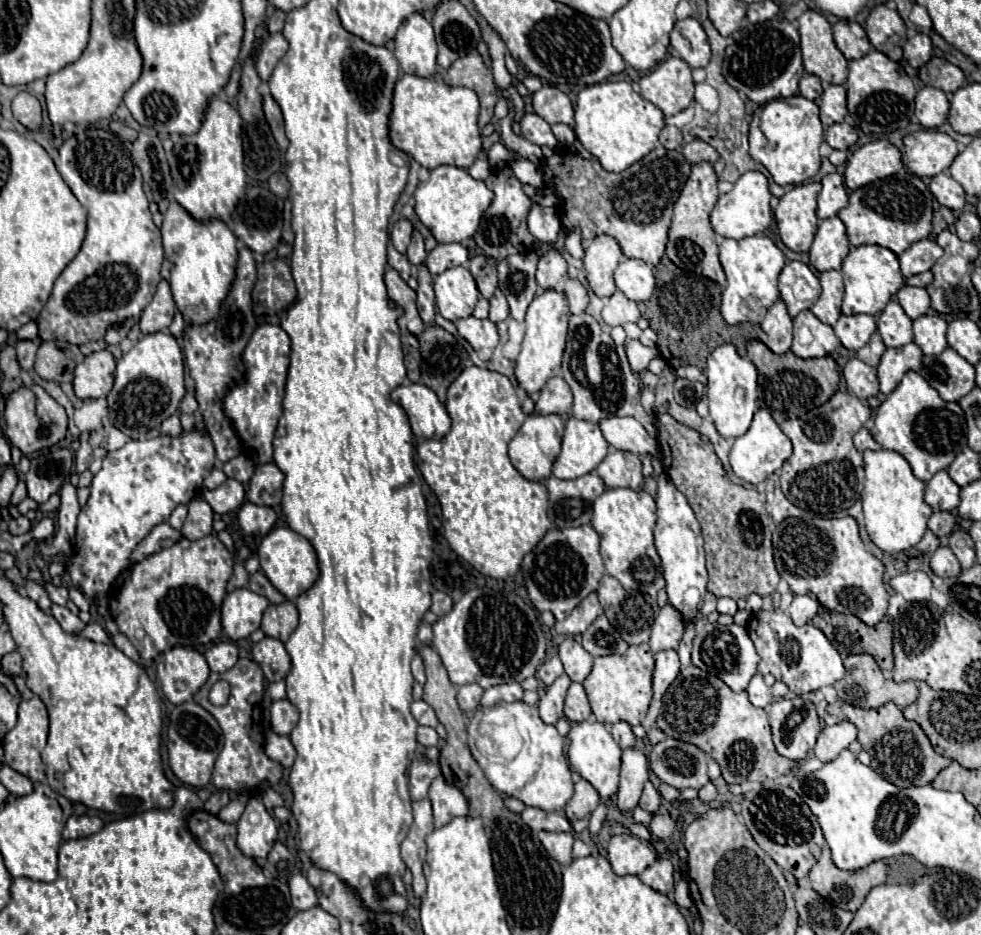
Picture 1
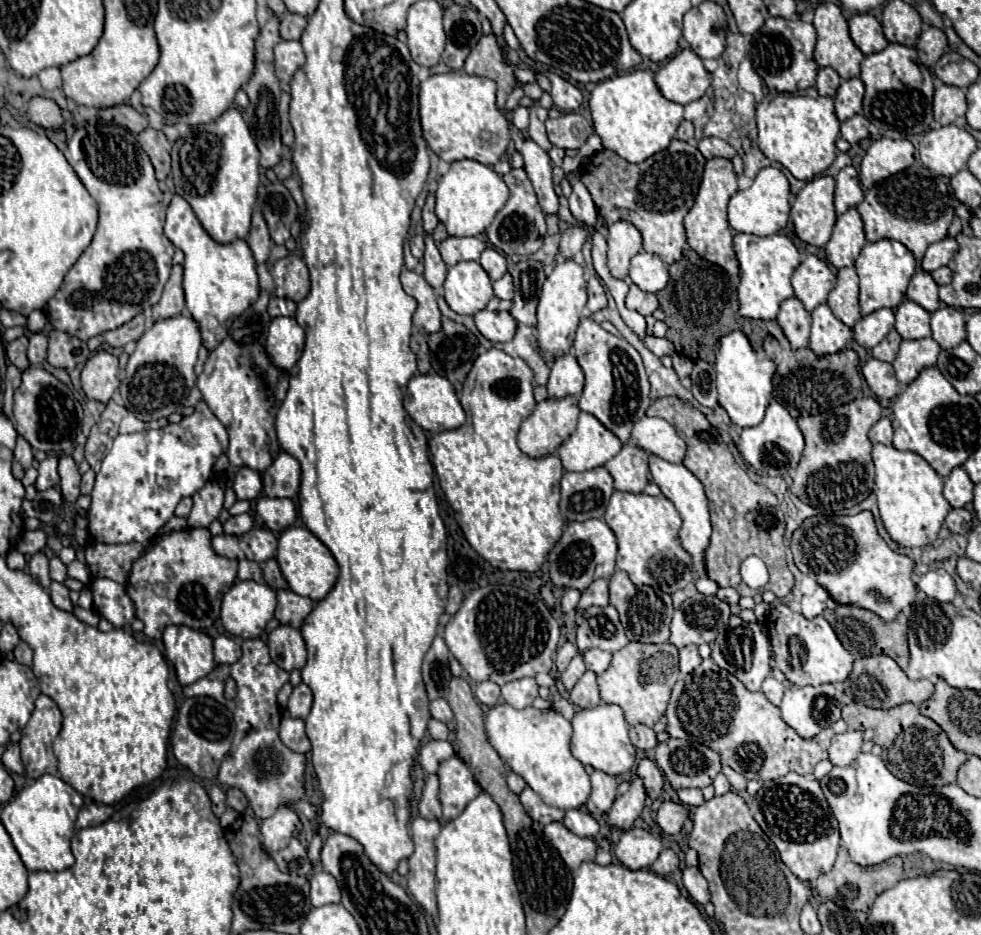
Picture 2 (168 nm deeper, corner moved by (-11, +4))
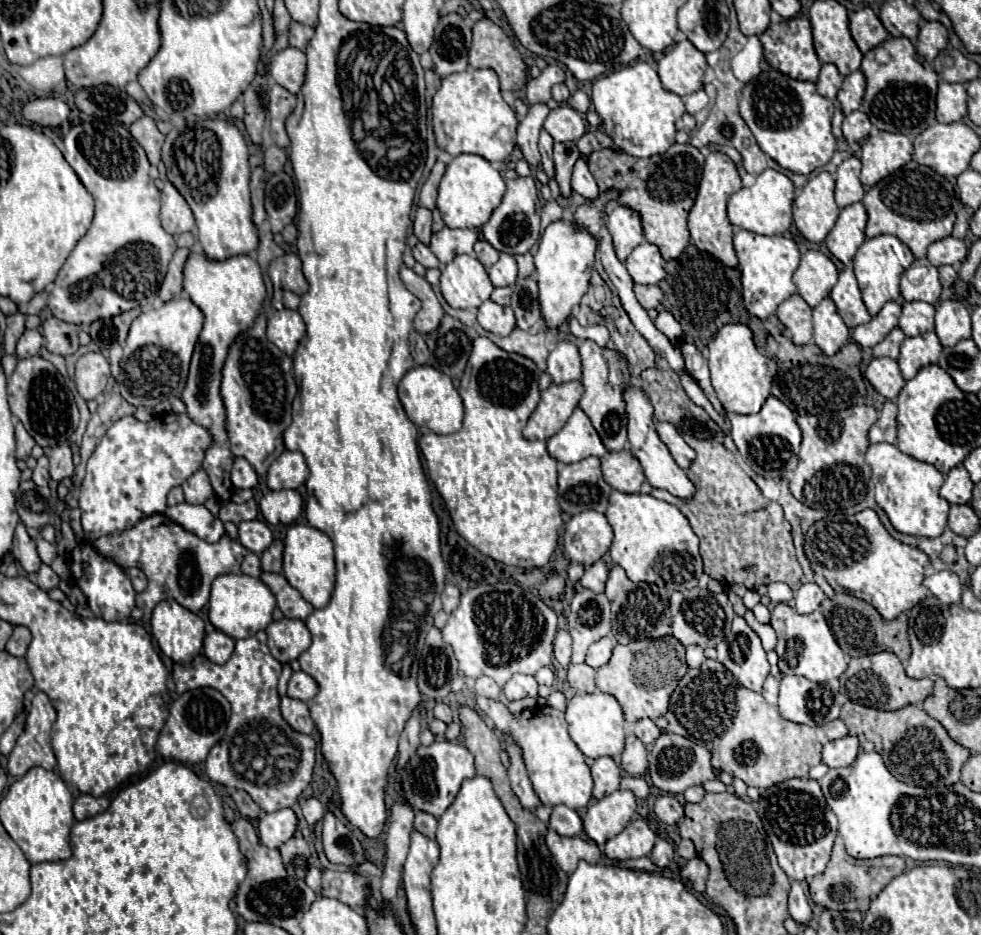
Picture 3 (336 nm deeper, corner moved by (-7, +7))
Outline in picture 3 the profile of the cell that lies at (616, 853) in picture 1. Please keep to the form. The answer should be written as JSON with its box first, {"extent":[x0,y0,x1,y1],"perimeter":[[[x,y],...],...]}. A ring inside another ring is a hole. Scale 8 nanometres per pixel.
{"extent":[604,819,656,861],"perimeter":[[[636,819],[620,835],[612,837],[606,843],[604,853],[612,861],[638,859],[638,857],[644,857],[644,855],[648,855],[652,851],[654,839],[656,839],[656,835],[650,831],[646,821]]]}

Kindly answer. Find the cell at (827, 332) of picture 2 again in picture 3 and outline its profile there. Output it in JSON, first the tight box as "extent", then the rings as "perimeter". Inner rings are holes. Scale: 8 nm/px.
{"extent":[814,297,850,355],"perimeter":[[[826,297],[820,305],[814,307],[814,341],[826,353],[834,355],[846,345],[850,339],[850,331],[842,321],[834,301]]]}

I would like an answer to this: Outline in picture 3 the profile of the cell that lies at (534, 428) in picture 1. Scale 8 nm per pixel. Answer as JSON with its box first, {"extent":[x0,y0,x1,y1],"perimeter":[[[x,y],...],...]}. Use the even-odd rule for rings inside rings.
{"extent":[524,381,584,439],"perimeter":[[[568,381],[568,383],[552,383],[552,387],[542,391],[542,399],[536,407],[536,411],[530,415],[528,425],[524,429],[526,439],[550,439],[572,415],[576,409],[580,397],[584,393],[584,387],[580,381]]]}

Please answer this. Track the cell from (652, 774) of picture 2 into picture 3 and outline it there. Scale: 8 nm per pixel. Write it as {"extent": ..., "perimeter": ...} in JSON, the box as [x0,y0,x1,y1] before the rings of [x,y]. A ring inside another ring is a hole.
{"extent":[622,735,648,775],"perimeter":[[[636,735],[626,737],[626,747],[622,751],[622,769],[630,775],[644,775],[648,769],[648,751]]]}

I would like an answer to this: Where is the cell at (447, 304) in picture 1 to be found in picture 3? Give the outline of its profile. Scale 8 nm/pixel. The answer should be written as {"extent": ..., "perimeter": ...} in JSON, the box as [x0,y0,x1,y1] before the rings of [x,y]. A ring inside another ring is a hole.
{"extent":[440,255,494,309],"perimeter":[[[458,255],[442,269],[440,289],[450,307],[474,309],[490,297],[494,285],[476,257]]]}

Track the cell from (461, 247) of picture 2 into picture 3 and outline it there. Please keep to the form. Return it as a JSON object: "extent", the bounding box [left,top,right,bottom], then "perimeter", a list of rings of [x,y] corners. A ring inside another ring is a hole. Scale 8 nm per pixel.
{"extent":[430,227,478,263],"perimeter":[[[444,227],[442,231],[432,235],[430,249],[440,259],[440,263],[450,263],[456,255],[474,255],[472,247],[478,239],[478,233],[474,229],[450,229]]]}

